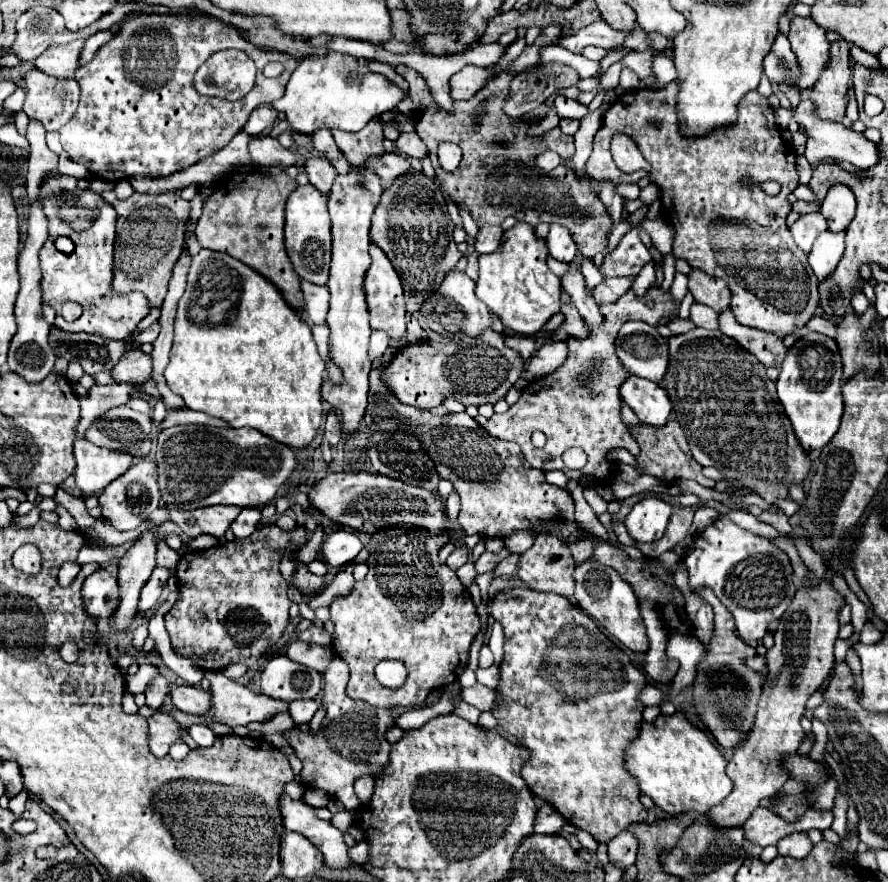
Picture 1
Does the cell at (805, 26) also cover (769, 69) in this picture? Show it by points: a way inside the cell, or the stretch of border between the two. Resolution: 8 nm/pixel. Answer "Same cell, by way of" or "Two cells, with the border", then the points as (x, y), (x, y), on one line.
Two cells, with the border (787, 34), (793, 54), (796, 54), (797, 62), (800, 62), (801, 65), (801, 74), (795, 78), (795, 84), (801, 90), (807, 90)

